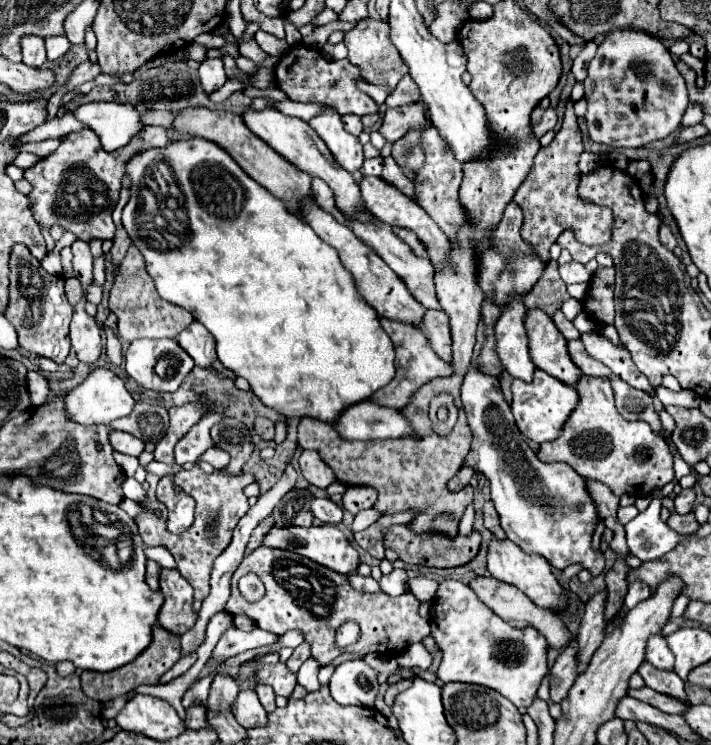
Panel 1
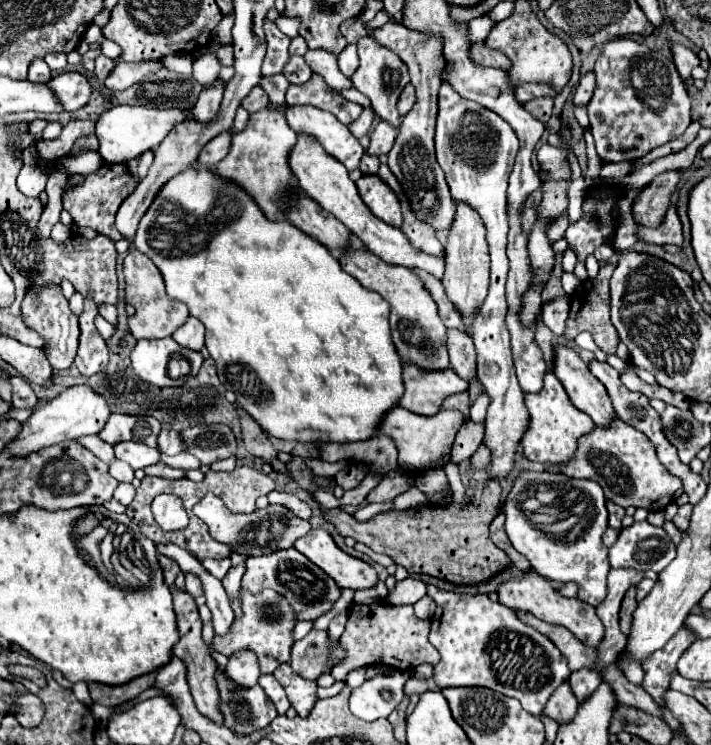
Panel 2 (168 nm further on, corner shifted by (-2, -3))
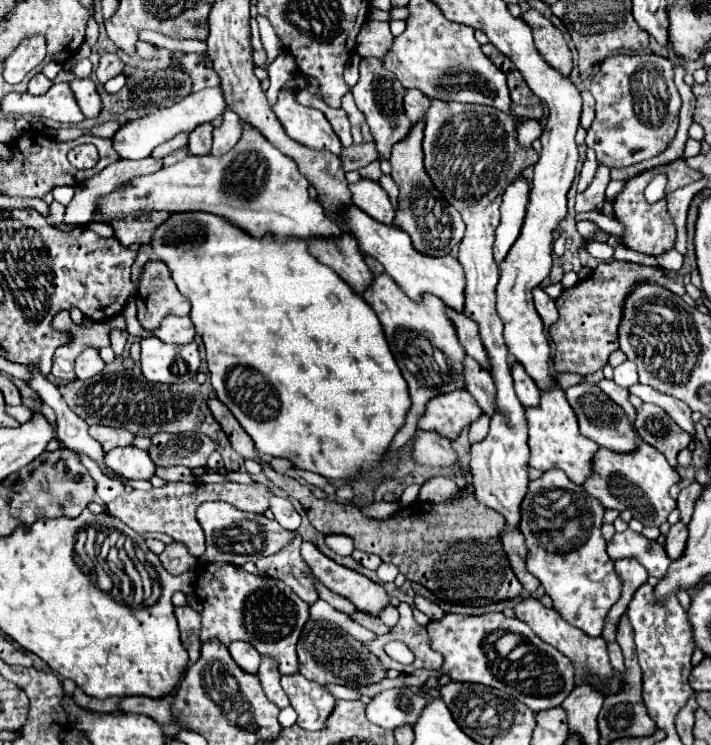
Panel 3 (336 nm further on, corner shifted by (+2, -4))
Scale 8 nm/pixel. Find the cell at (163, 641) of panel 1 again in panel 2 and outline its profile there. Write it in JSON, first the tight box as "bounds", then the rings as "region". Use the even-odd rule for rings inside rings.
{"bounds":[88,669,160,707],"region":[[[160,669],[146,673],[142,677],[136,677],[124,685],[102,685],[102,683],[88,683],[90,689],[90,697],[94,703],[106,705],[106,707],[118,707],[134,697],[138,697],[144,689],[152,687],[156,683],[156,673]]]}

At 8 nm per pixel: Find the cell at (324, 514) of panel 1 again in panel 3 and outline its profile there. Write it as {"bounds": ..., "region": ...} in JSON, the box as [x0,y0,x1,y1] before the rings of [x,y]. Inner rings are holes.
{"bounds":[270,496,300,532],"region":[[[272,496],[270,498],[270,512],[274,514],[276,522],[282,524],[282,528],[296,532],[300,526],[300,514],[292,506],[292,502],[284,496]]]}

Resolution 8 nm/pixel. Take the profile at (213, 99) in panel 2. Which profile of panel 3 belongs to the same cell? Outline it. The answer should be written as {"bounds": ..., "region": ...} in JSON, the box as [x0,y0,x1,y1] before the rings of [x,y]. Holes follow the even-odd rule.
{"bounds":[188,124,212,156],"region":[[[202,124],[190,132],[190,142],[188,142],[190,154],[206,156],[210,154],[210,148],[212,148],[212,126],[210,124]]]}

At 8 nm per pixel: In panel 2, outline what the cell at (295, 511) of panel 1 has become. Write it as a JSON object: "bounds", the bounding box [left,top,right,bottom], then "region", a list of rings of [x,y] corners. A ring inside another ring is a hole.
{"bounds":[192,495,312,555],"region":[[[206,495],[194,509],[192,513],[200,517],[208,527],[210,533],[222,541],[222,543],[232,543],[234,553],[242,555],[262,555],[266,551],[276,551],[276,549],[288,549],[294,545],[296,539],[304,537],[312,527],[308,521],[296,517],[288,507],[284,505],[268,505],[266,509],[256,509],[254,513],[246,515],[232,515],[226,511],[226,505],[216,497],[216,495]]]}

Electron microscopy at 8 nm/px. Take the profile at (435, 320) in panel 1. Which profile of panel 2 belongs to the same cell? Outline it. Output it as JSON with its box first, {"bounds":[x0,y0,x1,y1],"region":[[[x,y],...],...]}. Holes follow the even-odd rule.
{"bounds":[446,329,474,381],"region":[[[446,329],[446,349],[450,367],[466,381],[474,377],[474,343],[472,337],[458,329]]]}

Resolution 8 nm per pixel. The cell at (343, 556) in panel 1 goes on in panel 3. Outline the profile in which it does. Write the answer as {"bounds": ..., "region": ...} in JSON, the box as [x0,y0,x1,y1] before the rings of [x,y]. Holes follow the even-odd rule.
{"bounds":[302,542,390,618],"region":[[[312,542],[302,544],[302,560],[310,566],[316,580],[320,580],[328,590],[348,598],[356,610],[378,618],[380,612],[390,606],[390,596],[380,584],[326,558]]]}

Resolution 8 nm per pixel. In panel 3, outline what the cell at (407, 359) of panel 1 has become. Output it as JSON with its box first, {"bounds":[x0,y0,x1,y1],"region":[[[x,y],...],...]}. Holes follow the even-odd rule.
{"bounds":[418,390,482,440],"region":[[[468,390],[436,396],[426,406],[426,416],[418,422],[418,428],[426,432],[438,432],[448,440],[458,440],[460,432],[482,416],[480,406]]]}

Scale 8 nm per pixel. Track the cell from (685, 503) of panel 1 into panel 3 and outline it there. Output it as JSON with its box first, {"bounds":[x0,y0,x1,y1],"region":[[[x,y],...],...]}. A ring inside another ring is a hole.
{"bounds":[664,522,688,560],"region":[[[682,522],[674,524],[666,536],[666,544],[664,544],[664,550],[668,554],[670,560],[678,560],[682,554],[684,554],[684,548],[686,548],[686,540],[688,540],[688,530]]]}

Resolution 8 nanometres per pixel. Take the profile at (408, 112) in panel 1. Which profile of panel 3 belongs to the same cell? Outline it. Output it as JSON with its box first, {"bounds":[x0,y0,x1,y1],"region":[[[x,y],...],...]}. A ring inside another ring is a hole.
{"bounds":[342,142,378,172],"region":[[[374,142],[370,144],[352,144],[350,148],[342,148],[342,168],[344,172],[360,170],[362,166],[378,160],[378,152],[374,152]]]}

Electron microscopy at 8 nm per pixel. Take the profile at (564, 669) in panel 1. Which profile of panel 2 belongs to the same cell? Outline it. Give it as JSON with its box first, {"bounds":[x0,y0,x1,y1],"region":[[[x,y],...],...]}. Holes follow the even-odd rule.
{"bounds":[544,681,578,723],"region":[[[564,681],[548,699],[544,715],[556,719],[558,723],[566,723],[576,715],[576,707],[578,707],[578,699],[574,697],[568,681]]]}

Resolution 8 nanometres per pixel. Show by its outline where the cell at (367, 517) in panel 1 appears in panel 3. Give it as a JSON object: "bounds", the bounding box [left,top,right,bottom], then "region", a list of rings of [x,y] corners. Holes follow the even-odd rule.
{"bounds":[324,534,352,556],"region":[[[326,534],[324,542],[332,552],[336,552],[340,556],[350,556],[352,554],[352,538],[348,538],[344,534]]]}

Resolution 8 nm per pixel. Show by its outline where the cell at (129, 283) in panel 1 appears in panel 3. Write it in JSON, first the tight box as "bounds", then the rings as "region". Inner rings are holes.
{"bounds":[136,262,190,330],"region":[[[150,262],[140,278],[140,290],[136,294],[138,322],[146,330],[158,328],[158,324],[170,314],[188,314],[190,302],[176,288],[170,270],[162,262]]]}

